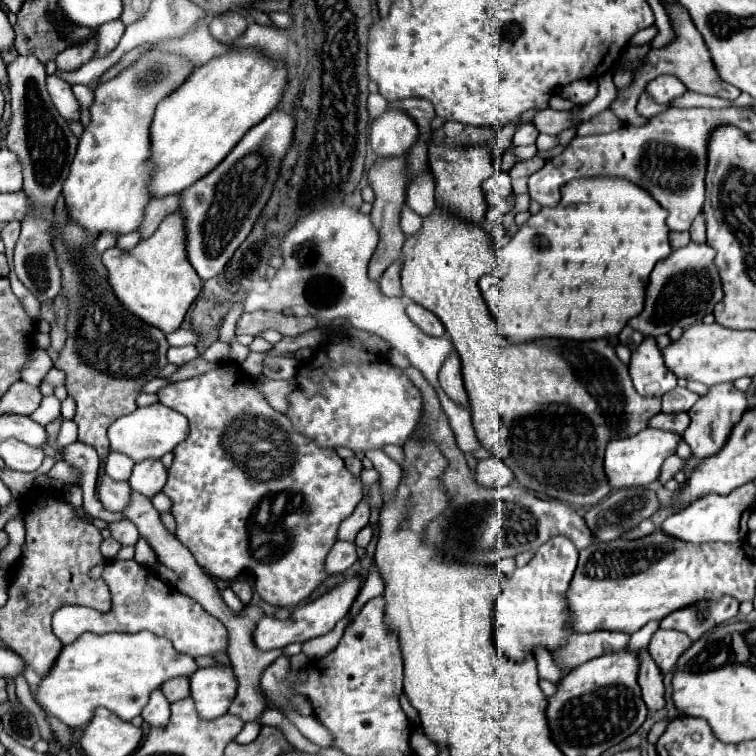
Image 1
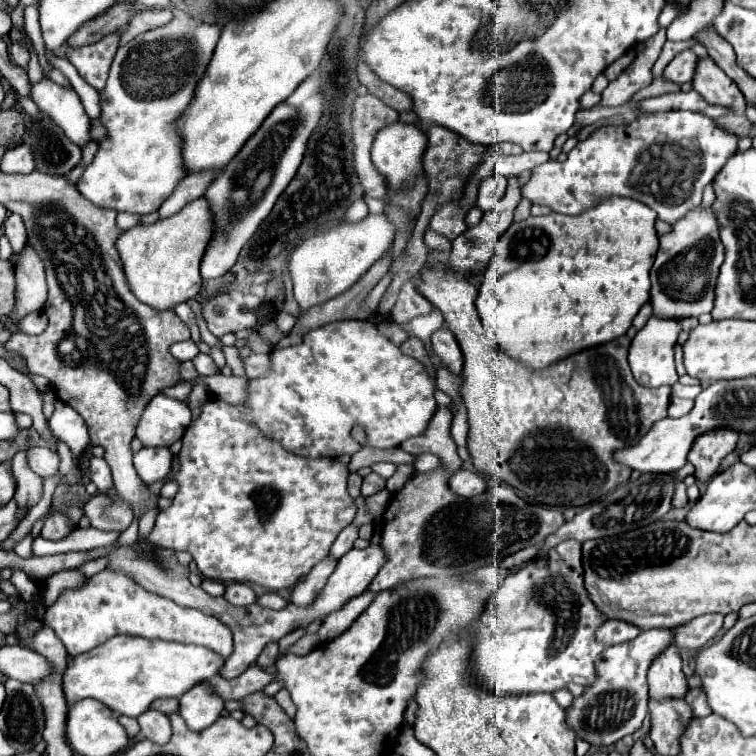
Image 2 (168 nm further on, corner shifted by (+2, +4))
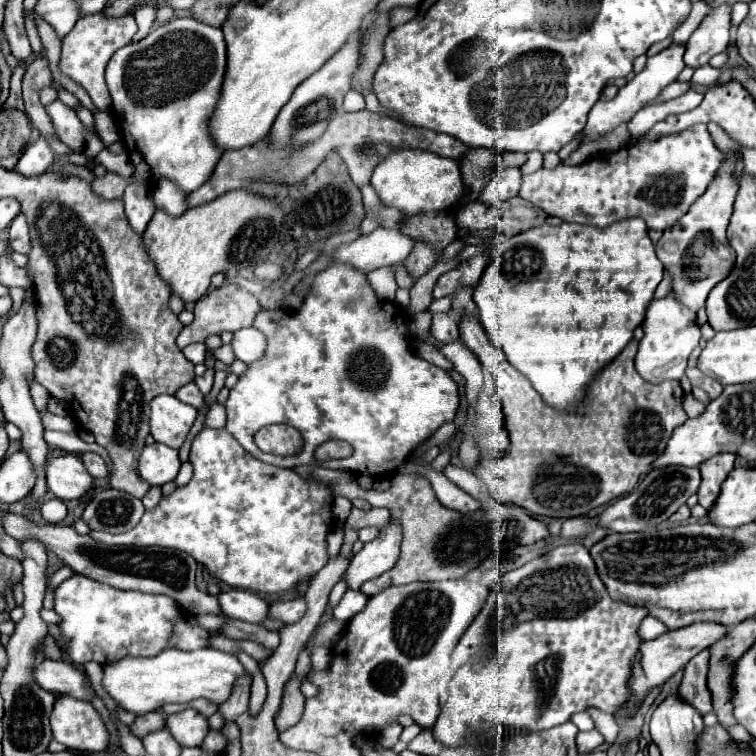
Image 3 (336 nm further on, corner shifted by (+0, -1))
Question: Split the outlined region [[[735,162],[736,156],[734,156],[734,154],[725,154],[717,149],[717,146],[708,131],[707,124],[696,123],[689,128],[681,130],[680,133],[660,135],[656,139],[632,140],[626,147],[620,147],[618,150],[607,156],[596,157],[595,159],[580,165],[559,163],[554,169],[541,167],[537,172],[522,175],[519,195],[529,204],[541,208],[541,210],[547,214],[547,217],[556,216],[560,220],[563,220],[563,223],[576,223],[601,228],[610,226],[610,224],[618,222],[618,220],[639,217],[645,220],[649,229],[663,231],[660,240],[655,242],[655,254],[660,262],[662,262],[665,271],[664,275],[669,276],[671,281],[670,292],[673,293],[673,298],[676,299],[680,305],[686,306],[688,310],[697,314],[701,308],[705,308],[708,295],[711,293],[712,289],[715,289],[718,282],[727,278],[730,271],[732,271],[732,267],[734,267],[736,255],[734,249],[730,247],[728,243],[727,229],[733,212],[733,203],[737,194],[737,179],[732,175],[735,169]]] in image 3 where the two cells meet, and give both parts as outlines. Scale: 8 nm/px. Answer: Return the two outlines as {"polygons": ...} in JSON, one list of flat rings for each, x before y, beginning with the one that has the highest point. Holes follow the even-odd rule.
{"polygons":[[[696,123,680,133,660,135,656,139,632,140,607,156,596,157,580,165,559,163,554,169,539,168,537,172,522,175,519,195,529,204,541,208,548,216,556,216,563,223,610,226,618,220,639,217,651,230,663,231,678,223,690,206,700,198,722,168,726,154,717,149,707,124]],[[726,154,711,187,696,199,678,223,663,230,660,240,655,242,655,254,662,262,664,275,669,276,673,298,694,314,705,308,709,293,734,267,736,255,728,243,727,229,737,194,737,179,732,175,735,162,734,154]]]}

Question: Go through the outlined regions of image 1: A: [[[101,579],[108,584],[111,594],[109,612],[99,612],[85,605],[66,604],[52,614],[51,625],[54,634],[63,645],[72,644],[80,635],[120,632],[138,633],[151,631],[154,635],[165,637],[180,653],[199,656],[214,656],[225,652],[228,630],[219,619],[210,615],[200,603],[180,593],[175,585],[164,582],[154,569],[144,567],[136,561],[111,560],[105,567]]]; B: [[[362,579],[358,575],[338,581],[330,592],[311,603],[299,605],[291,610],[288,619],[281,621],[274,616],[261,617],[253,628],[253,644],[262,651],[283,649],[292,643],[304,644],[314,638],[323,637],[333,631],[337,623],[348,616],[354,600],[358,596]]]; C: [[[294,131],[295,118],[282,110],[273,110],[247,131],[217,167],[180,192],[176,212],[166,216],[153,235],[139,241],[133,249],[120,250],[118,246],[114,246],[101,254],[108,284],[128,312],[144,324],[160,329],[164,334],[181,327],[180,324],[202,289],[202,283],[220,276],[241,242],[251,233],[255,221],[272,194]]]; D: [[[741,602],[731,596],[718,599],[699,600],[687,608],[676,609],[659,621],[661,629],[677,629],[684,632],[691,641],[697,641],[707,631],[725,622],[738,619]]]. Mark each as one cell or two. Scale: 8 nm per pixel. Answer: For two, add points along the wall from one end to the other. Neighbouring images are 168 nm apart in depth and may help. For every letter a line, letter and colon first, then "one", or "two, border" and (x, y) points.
A: one
B: one
C: two, border (176, 212), (182, 218), (184, 250), (187, 260), (203, 281)
D: one

